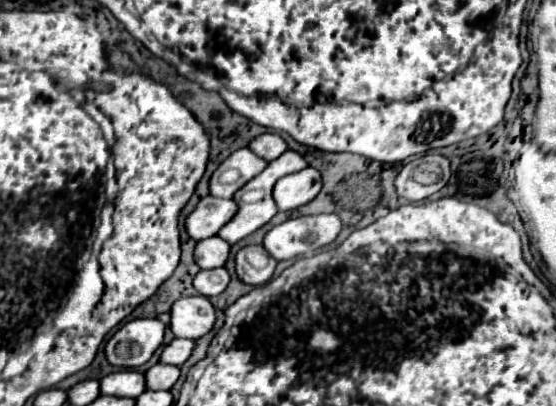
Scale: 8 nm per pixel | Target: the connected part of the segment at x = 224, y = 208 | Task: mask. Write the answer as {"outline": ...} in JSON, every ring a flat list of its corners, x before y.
{"outline":[[203,197,195,211,187,217,187,233,191,239,201,241,207,237,213,237,219,233,223,225,227,225,235,213,237,213,237,203,233,199,217,199,217,197]]}

